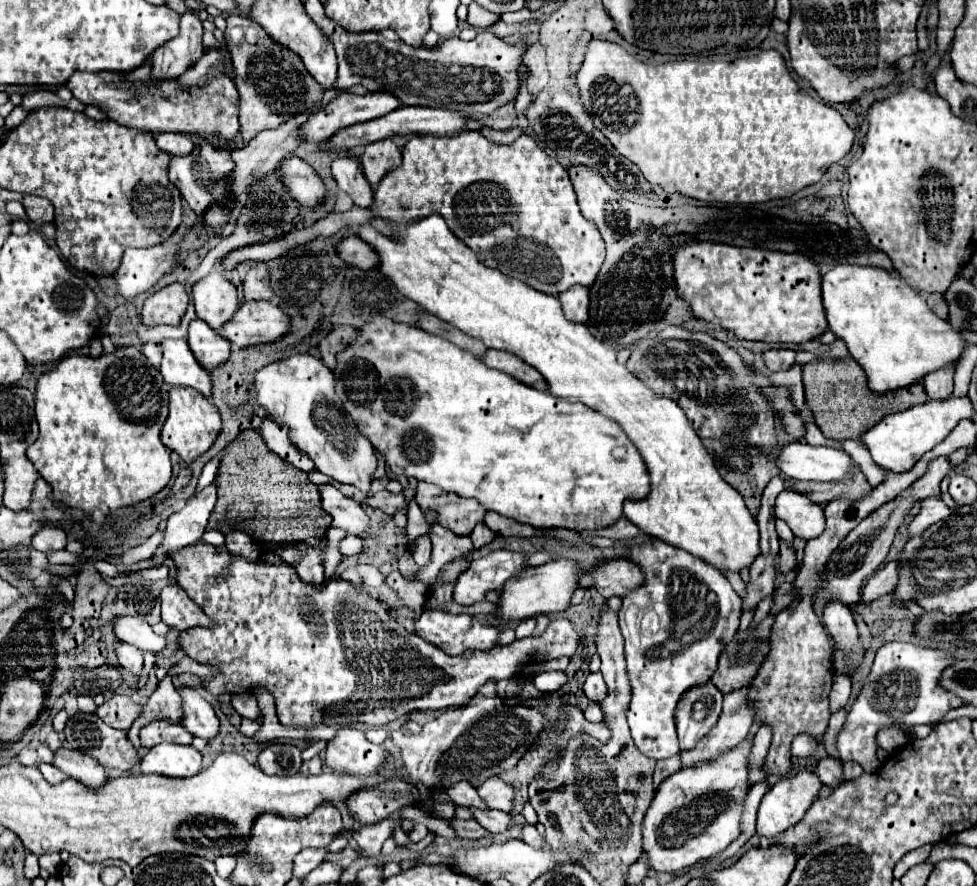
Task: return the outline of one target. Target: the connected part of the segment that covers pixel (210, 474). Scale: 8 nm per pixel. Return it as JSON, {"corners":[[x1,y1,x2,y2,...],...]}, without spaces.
{"corners":[[215,456,215,458,211,458,211,460,205,464,203,474,201,474,201,478,199,478,199,486,197,486,197,490,203,490,205,486,209,486,209,484,215,480,217,470,219,470,219,462,221,462,221,460]]}

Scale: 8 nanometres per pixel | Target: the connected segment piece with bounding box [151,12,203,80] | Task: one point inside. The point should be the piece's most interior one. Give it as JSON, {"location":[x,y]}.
{"location":[169,62]}

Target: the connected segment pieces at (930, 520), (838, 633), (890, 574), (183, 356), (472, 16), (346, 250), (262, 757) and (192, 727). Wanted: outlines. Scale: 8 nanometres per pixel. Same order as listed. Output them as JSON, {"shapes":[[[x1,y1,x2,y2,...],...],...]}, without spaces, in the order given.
{"shapes":[[[933,496,933,498,925,498,921,502,921,512,919,516,911,522,909,526,909,536,917,536,919,532,923,532,923,528,943,520,945,516,949,516,951,510,943,504,943,500,939,496]],[[831,600,829,604,825,604,823,624,829,630,831,638,835,640,835,646,843,648,843,652,849,656,849,662,853,664,853,672,855,672,855,668,863,662,863,650,859,644,857,626,853,622,853,614,849,606,839,600]],[[889,562,885,568,881,568,879,572,875,572,867,584,863,586,863,594,861,594,861,600,865,604,885,596,885,594,891,594,895,590,895,576,897,576,897,564,895,562]],[[163,340,163,362,161,374,169,386,193,388,205,398,211,396,213,380,211,372,207,372,193,356,189,344,185,340]],[[471,2,468,6,467,24,473,28,489,28,493,24,497,24,501,20,499,14,491,14,487,12,483,6,479,6,477,2]],[[359,236,345,238,343,242,339,242,337,250,339,250,339,256,351,266,357,266,361,270,379,268,379,256,377,256,375,248,371,244,367,244,365,240,361,240]],[[271,744,259,754,259,768,269,776,291,776,301,768,301,750,291,744]],[[183,688,179,690,185,706,185,716,183,716,183,726,199,738,213,740,219,734,219,718,215,716,213,706,193,688]]]}

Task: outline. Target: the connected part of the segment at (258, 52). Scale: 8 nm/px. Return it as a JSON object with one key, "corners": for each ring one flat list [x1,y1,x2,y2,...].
{"corners":[[231,14,227,18,227,28,223,32,225,44,231,52,235,68,235,84,241,96,239,106,239,124,241,124,241,146,247,146,261,130,277,128,299,112,319,106,323,98,323,86,307,74,303,62,293,52,287,52,283,46,275,44,263,28,247,16]]}

